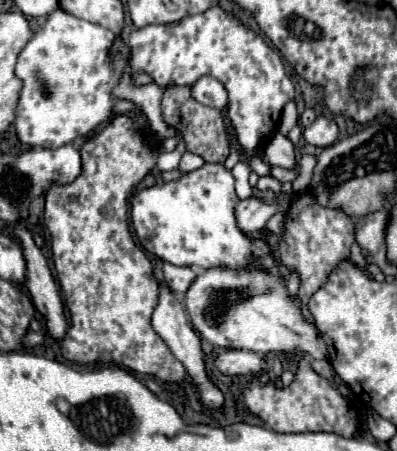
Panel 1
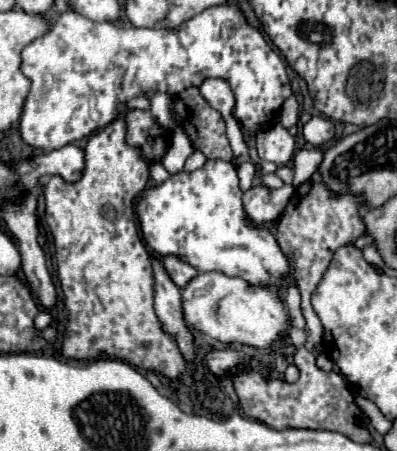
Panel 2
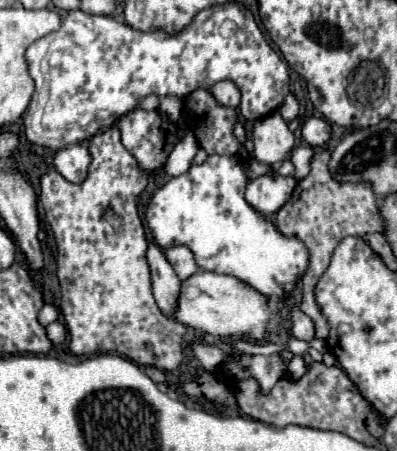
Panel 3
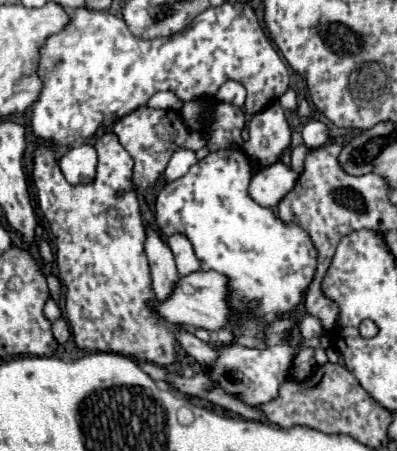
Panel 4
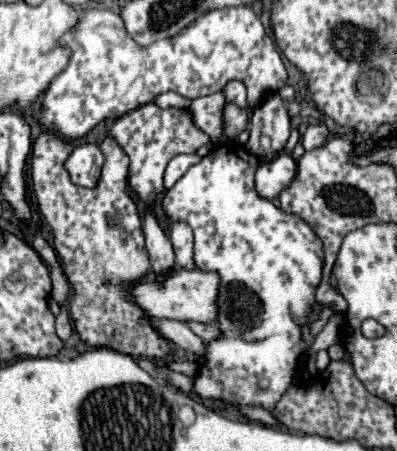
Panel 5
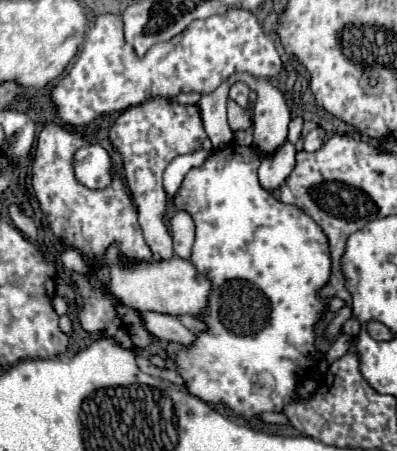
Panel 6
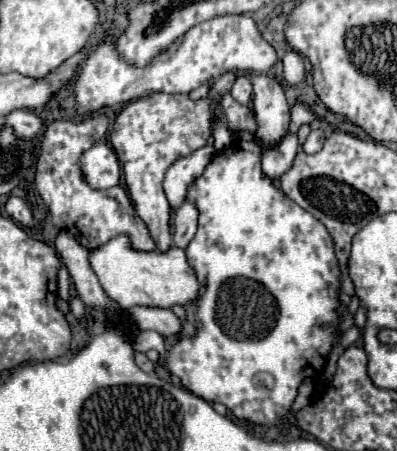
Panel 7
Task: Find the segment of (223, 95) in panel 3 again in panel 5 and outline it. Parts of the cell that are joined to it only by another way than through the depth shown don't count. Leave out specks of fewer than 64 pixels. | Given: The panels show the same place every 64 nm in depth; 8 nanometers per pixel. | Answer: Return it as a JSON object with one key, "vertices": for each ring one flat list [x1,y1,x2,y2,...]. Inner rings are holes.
{"vertices":[[232,80,224,86,224,94,228,102,234,102,240,108,246,108,246,86,240,80]]}

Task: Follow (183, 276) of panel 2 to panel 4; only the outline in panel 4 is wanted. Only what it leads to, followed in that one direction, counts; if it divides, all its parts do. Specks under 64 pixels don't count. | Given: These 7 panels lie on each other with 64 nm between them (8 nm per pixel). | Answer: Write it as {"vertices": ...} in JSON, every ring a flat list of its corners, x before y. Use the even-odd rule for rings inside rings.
{"vertices":[[176,232,168,238,168,246,172,248,172,254,176,258,176,266,178,266,178,272,184,276,184,274,190,274,190,272,196,272,200,270,200,262,196,260,194,256,194,248,190,244,190,240]]}

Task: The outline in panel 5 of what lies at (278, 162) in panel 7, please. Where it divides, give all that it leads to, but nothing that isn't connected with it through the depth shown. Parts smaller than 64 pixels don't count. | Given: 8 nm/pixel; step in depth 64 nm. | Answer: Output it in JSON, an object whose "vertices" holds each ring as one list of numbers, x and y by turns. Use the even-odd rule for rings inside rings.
{"vertices":[[282,150,272,162,262,162,256,170,256,190,260,196,274,200,296,174,296,162,290,152]]}

